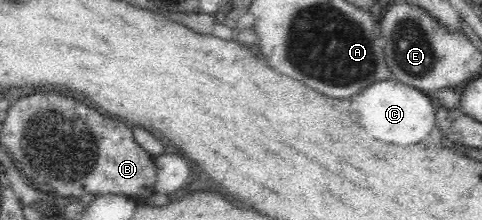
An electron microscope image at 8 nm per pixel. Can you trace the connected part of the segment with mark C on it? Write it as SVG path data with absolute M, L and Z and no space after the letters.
M392 79L368 85L352 97L352 103L360 125L364 125L364 129L380 141L412 145L422 141L436 127L436 107L433 101L420 90Z

